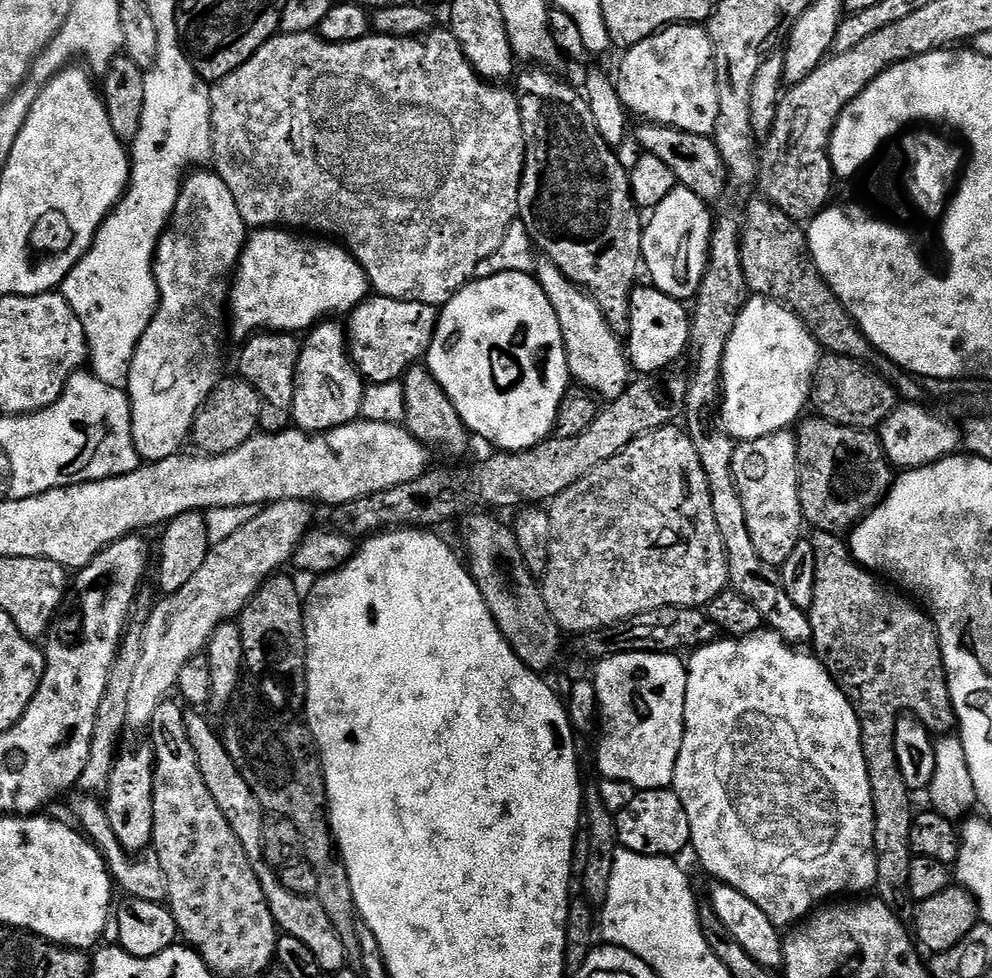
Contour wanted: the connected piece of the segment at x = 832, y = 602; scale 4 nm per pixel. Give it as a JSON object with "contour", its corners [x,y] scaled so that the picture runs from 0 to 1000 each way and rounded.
{"contour":[[[820,543],[817,548],[819,557],[821,558],[821,573],[823,575],[822,599],[821,599],[821,616],[819,621],[814,623],[815,631],[817,632],[817,640],[819,641],[818,657],[823,658],[821,662],[822,670],[826,671],[828,677],[835,682],[835,687],[843,694],[847,704],[853,710],[853,714],[861,722],[863,732],[867,736],[867,754],[869,755],[869,763],[871,764],[871,774],[873,775],[873,787],[877,791],[877,804],[879,805],[879,819],[881,820],[881,865],[883,866],[883,884],[885,885],[885,894],[883,895],[883,906],[881,909],[882,915],[890,920],[901,930],[907,930],[911,923],[916,923],[917,917],[917,881],[921,874],[917,865],[917,849],[919,848],[919,839],[921,830],[915,827],[916,811],[911,804],[911,797],[907,790],[907,784],[903,782],[903,739],[907,737],[908,732],[918,730],[923,735],[928,736],[935,743],[936,748],[941,751],[956,751],[965,743],[964,727],[960,724],[960,714],[956,704],[956,687],[952,683],[952,674],[950,673],[950,665],[948,664],[948,650],[944,646],[944,640],[940,637],[940,631],[930,621],[924,620],[918,612],[912,611],[906,604],[898,605],[891,597],[886,597],[884,590],[876,585],[861,572],[859,569],[858,559],[854,555],[851,556],[846,547],[842,544],[825,544]]]}

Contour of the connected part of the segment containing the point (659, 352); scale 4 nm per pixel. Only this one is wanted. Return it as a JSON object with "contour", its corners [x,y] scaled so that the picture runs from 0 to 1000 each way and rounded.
{"contour":[[[642,292],[637,297],[635,305],[635,329],[633,330],[633,342],[631,345],[631,359],[638,377],[642,381],[656,382],[676,377],[690,364],[690,359],[695,359],[698,351],[698,328],[696,319],[686,308],[667,301],[662,294],[656,292]]]}

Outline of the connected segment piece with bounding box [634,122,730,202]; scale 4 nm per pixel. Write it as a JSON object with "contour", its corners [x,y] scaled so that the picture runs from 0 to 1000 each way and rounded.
{"contour":[[[649,125],[646,131],[639,135],[639,143],[646,147],[652,158],[666,163],[679,174],[682,189],[686,192],[700,194],[711,207],[719,207],[730,196],[730,191],[736,188],[732,170],[728,166],[728,157],[724,153],[718,139],[696,137],[692,133],[683,133],[679,129]]]}

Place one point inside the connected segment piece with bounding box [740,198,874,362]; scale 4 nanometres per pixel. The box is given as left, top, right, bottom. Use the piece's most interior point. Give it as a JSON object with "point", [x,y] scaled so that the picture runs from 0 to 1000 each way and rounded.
{"point":[782,266]}

